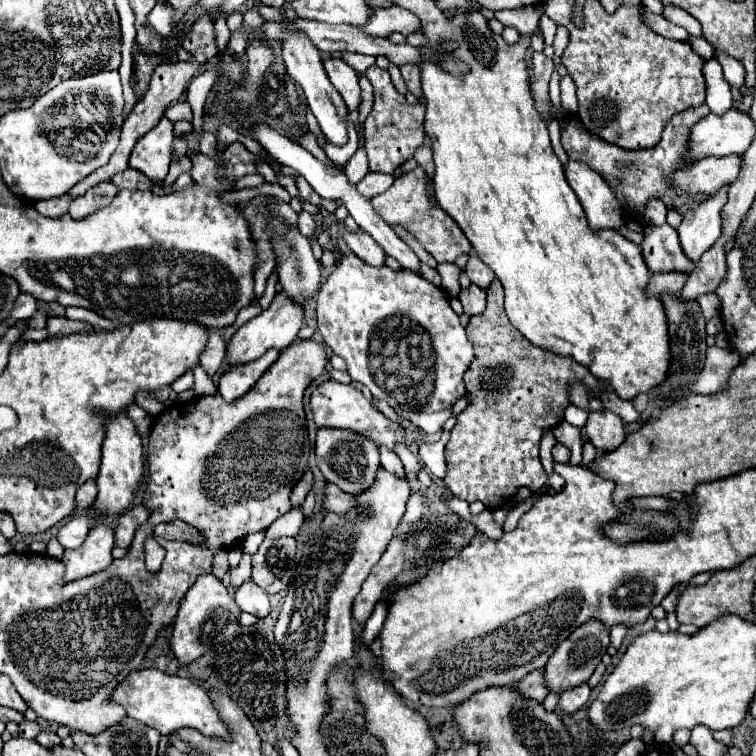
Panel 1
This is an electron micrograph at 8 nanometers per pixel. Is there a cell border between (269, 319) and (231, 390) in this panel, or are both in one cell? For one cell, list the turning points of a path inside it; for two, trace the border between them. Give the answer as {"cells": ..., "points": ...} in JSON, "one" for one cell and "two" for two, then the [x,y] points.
{"cells":"two","points":[[227,368],[231,368],[232,366],[242,366],[245,363],[252,362],[252,360],[260,359],[268,350],[281,350]]}

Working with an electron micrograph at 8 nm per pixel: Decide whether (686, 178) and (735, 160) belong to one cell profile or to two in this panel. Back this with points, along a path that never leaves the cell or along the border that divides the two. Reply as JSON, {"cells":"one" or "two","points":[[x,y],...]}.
{"cells":"one","points":[[701,179]]}

